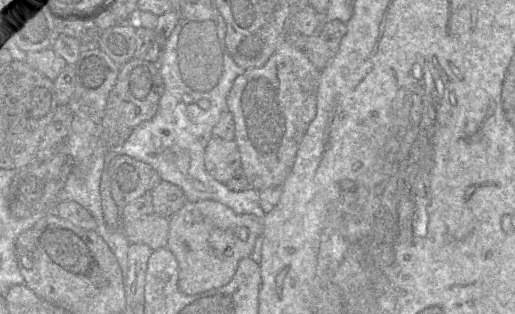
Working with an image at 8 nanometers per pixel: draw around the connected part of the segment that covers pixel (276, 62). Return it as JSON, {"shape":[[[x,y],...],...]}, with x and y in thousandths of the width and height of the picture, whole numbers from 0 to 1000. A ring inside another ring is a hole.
{"shape":[[[550,121],[513,207],[478,220],[454,255],[439,325],[454,382],[454,446],[466,487],[468,535],[482,570],[483,596],[511,605],[548,592],[559,564],[579,465],[614,366],[619,248],[621,223],[608,207],[588,159],[567,150]]]}

